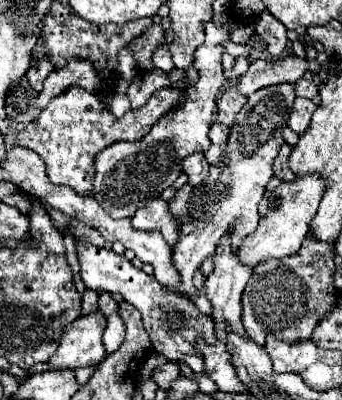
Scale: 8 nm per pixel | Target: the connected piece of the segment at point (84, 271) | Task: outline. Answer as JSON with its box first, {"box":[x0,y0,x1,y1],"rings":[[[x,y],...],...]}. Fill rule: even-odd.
{"box":[76,241,216,375],"rings":[[[84,241],[76,243],[76,255],[80,263],[80,277],[86,289],[110,291],[110,293],[118,291],[124,297],[124,301],[128,301],[142,313],[146,333],[150,335],[150,341],[156,353],[164,355],[168,361],[182,361],[194,373],[204,375],[204,365],[202,365],[204,359],[196,349],[196,341],[204,339],[208,345],[216,343],[214,329],[212,329],[214,323],[208,317],[198,313],[198,309],[186,297],[170,293],[168,287],[158,283],[154,275],[148,275],[142,269],[136,269],[124,255],[116,255],[110,249],[84,245]]]}

